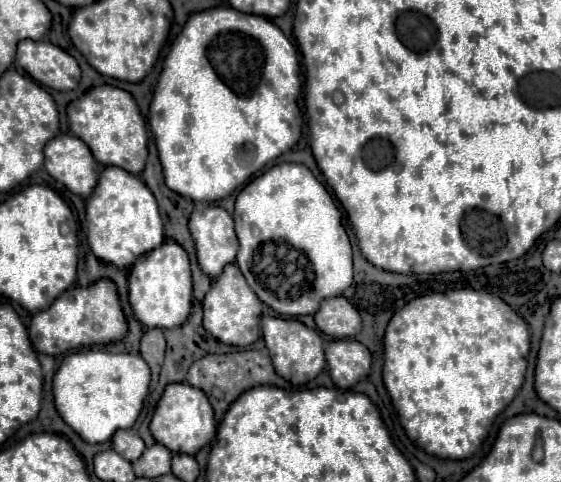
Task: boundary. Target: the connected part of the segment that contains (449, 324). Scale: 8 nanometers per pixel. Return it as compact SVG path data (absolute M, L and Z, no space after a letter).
M469 286L448 289L418 296L392 316L384 336L382 376L400 424L410 440L432 456L466 460L480 448L494 418L520 390L528 352L528 324L504 300L488 294L486 290L472 290Z

